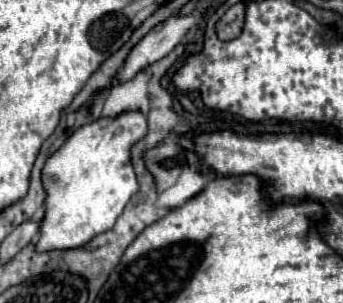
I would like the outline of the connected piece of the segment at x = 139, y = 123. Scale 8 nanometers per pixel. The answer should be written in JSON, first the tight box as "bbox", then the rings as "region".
{"bbox":[36,111,148,251],"region":[[[126,111],[118,117],[102,117],[94,123],[80,127],[48,161],[44,167],[44,189],[48,191],[46,197],[46,215],[42,219],[42,235],[36,243],[36,251],[50,251],[50,249],[68,249],[68,247],[82,247],[94,235],[110,231],[116,219],[122,215],[124,207],[140,191],[138,177],[134,173],[134,165],[130,161],[130,149],[144,139],[148,133],[148,117],[142,111]]]}

